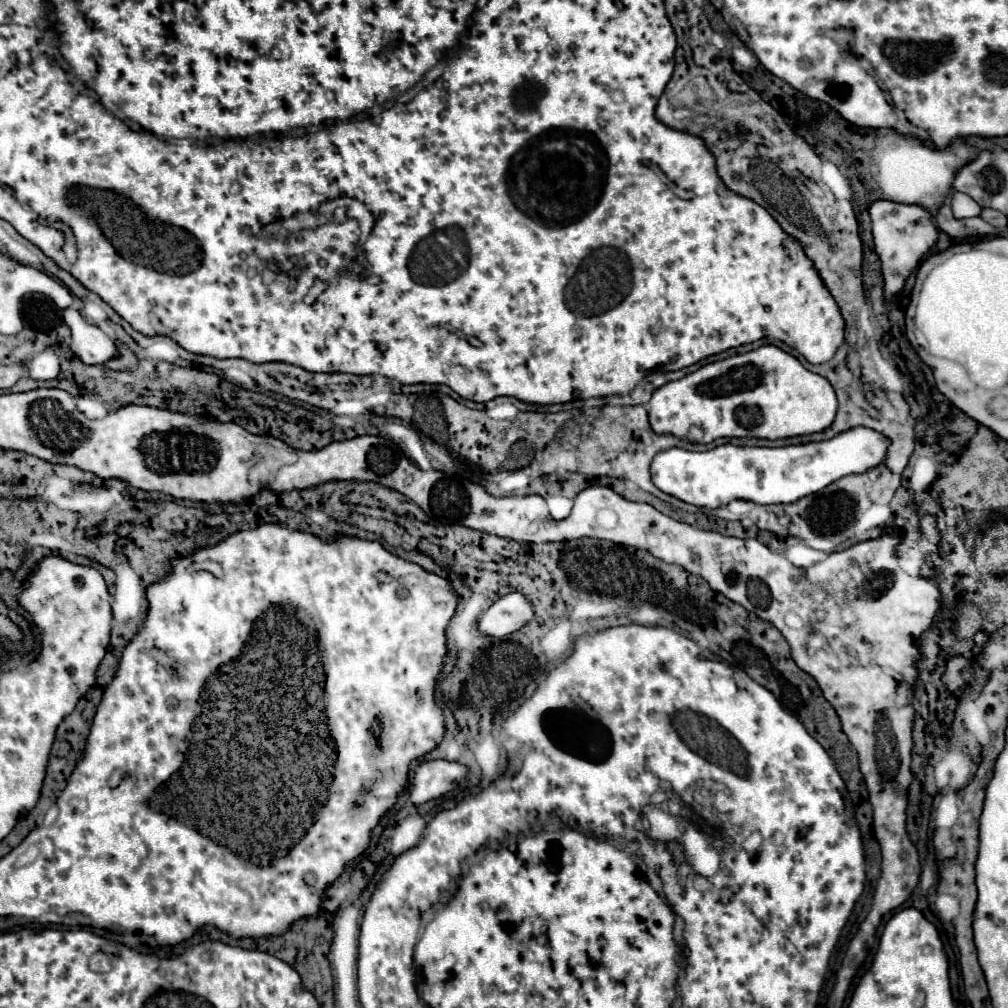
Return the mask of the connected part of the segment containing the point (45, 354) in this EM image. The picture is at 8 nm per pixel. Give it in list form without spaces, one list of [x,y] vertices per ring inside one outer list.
[[[46,348],[28,364],[28,374],[34,380],[52,380],[60,372],[60,358],[54,350]]]

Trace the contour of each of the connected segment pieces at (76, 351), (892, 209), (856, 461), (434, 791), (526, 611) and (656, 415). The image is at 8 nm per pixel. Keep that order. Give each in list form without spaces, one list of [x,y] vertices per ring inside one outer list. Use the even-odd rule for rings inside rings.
[[[66,308],[63,310],[63,320],[72,330],[72,354],[80,358],[80,362],[98,366],[114,358],[114,340],[102,328],[88,324],[78,310]]]
[[[878,200],[870,206],[870,218],[872,218],[874,250],[882,262],[884,296],[886,296],[886,300],[892,300],[892,298],[900,296],[908,276],[916,270],[920,260],[936,244],[938,230],[932,222],[930,212],[916,204],[896,204],[896,202],[888,202],[888,200]]]
[[[852,428],[830,440],[782,448],[724,444],[706,452],[670,448],[652,462],[652,482],[666,494],[702,508],[722,508],[732,500],[756,504],[792,504],[816,494],[848,474],[860,474],[884,460],[888,440],[870,428]]]
[[[446,760],[422,762],[412,780],[410,800],[418,806],[422,802],[440,798],[452,792],[466,776],[468,768],[458,762],[446,762]]]
[[[512,592],[502,596],[480,616],[480,632],[496,638],[510,636],[534,620],[534,606],[528,596]]]
[[[760,346],[758,350],[736,354],[726,360],[718,360],[698,368],[692,374],[686,374],[680,380],[672,380],[662,388],[654,390],[652,400],[648,402],[648,418],[650,426],[656,434],[672,434],[682,440],[710,444],[716,438],[724,436],[756,436],[756,438],[788,438],[788,436],[802,436],[812,432],[826,430],[838,408],[836,394],[830,382],[810,370],[806,370],[794,356],[776,348],[776,346]]]

